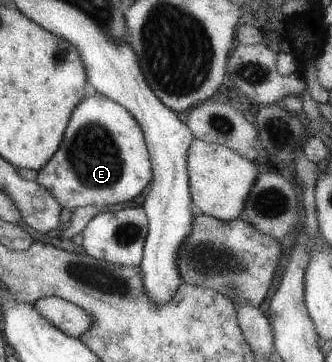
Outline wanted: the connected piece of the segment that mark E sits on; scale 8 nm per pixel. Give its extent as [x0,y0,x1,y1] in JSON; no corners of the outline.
[36,93,152,208]

